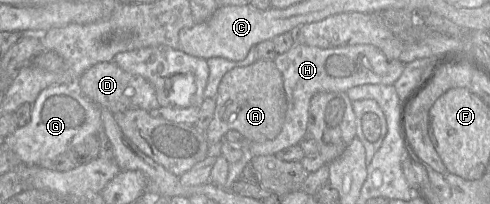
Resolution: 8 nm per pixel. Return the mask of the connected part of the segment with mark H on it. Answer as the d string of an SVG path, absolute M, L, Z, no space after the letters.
M295 44L286 53L277 55L274 63L283 77L286 98L286 113L279 135L265 142L248 142L247 151L251 156L275 155L277 152L297 145L307 133L310 101L320 92L345 92L364 84L394 85L404 70L404 64L388 59L372 45L351 45L322 49Z

